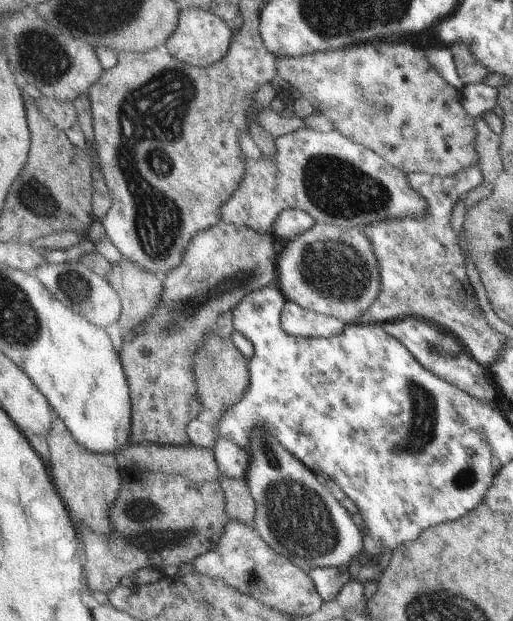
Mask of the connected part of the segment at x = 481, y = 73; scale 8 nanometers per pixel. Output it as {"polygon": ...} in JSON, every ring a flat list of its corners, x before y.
{"polygon":[[454,44,450,47,458,73,465,85,479,84,492,73,466,44]]}

